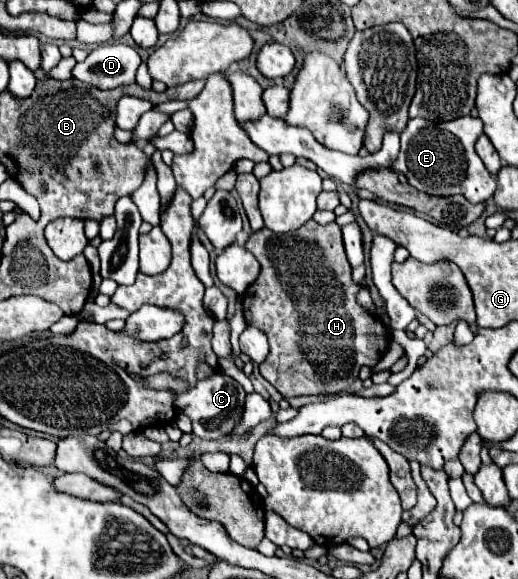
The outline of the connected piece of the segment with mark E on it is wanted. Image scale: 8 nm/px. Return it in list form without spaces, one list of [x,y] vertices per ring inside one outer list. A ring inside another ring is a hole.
[[[472,116],[456,118],[450,122],[436,122],[436,124],[426,118],[412,118],[408,120],[404,132],[400,134],[400,154],[396,156],[396,162],[392,162],[390,170],[404,174],[410,186],[430,196],[448,198],[462,194],[466,200],[474,204],[486,202],[494,196],[496,180],[486,170],[486,166],[482,164],[482,160],[474,150],[474,142],[478,140],[480,134],[482,134],[482,122],[480,118]]]

